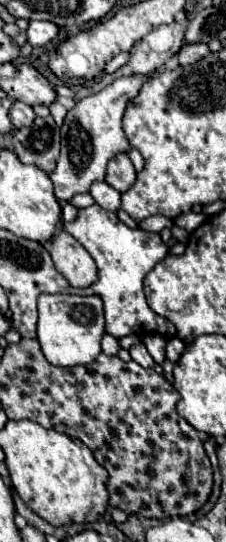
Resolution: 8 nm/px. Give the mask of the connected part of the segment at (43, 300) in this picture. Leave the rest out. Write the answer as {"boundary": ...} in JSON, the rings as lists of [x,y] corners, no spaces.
{"boundary":[[[72,293],[40,295],[38,297],[38,343],[48,363],[58,367],[74,367],[92,363],[100,355],[104,335],[104,309],[96,295],[80,297]]]}

